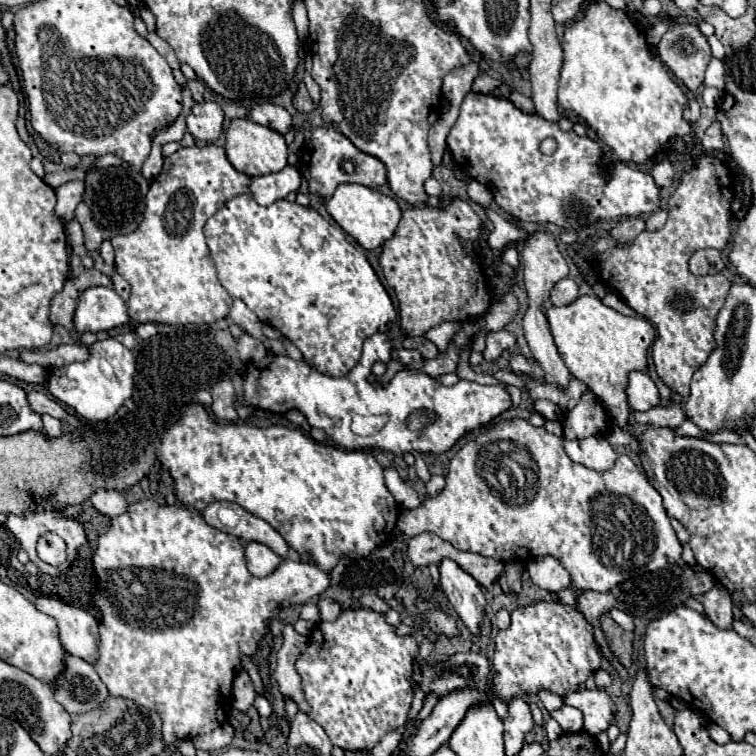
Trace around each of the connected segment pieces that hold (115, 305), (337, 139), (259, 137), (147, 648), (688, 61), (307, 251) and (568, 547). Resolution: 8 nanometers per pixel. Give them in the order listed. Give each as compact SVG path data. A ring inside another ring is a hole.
M91 287L81 295L73 321L79 333L97 333L129 323L129 313L125 301L111 287Z
M319 127L311 131L311 141L301 155L299 171L303 179L307 181L309 193L325 197L325 199L329 199L335 193L337 185L341 183L359 183L373 189L387 183L385 165L379 159L359 151L343 133L339 133L333 127Z
M233 119L229 129L225 131L225 153L229 163L249 175L249 177L257 177L257 175L269 175L269 173L277 173L287 165L287 145L285 139L275 133L269 127L263 127L259 123L253 123L249 119Z
M139 501L129 505L129 509L115 517L111 521L111 527L99 537L97 541L97 549L93 553L93 565L95 565L95 573L99 579L99 587L97 591L101 595L95 595L95 605L97 609L103 613L101 619L101 643L99 643L99 659L95 663L95 669L101 677L101 681L107 685L111 695L121 695L127 699L133 699L137 705L143 705L151 711L157 711L163 719L163 739L169 745L171 741L175 741L175 737L179 739L193 739L201 733L211 733L213 729L217 729L217 705L219 705L219 725L225 719L225 702L231 701L231 691L233 679L237 675L237 665L239 665L239 655L255 655L257 651L257 643L263 639L269 619L275 615L275 611L279 611L279 607L289 607L295 603L307 603L309 599L321 595L329 583L331 583L331 573L319 569L319 565L315 565L315 561L291 561L285 559L271 575L267 577L255 577L247 571L245 567L245 555L243 555L243 545L235 535L227 535L211 525L205 523L205 519L201 517L201 513L197 513L195 509L183 507L183 505L159 505L155 501Z
M675 23L661 37L657 53L689 91L697 91L703 83L705 69L713 57L707 37L693 23Z
M239 195L227 201L205 223L203 231L219 281L227 293L233 299L241 299L263 323L279 329L301 349L305 361L321 373L333 377L349 373L361 357L365 339L377 331L389 331L393 319L397 317L391 297L367 257L349 243L341 227L331 225L313 209L285 199L269 207L261 207L253 195Z
M501 419L497 421L493 427L489 427L485 433L481 433L475 441L469 441L465 443L457 455L451 459L449 463L449 473L447 473L447 483L445 487L435 495L435 497L425 497L425 501L417 507L417 509L405 509L401 511L401 517L397 521L397 527L407 535L407 537L415 537L423 531L433 531L435 535L439 535L441 539L449 541L453 547L461 549L461 551L471 551L471 553L477 553L477 555L483 555L483 557L491 557L495 561L511 561L511 559L519 559L519 557L537 557L537 555L553 555L561 561L561 565L569 571L571 575L571 587L575 587L577 591L609 591L613 589L615 585L627 581L627 577L633 577L633 573L645 573L645 571L655 571L655 569L661 569L665 567L667 563L677 563L681 559L681 543L669 523L669 517L663 509L663 499L661 495L655 491L655 487L639 473L639 469L635 467L635 463L627 457L627 455L619 455L617 463L613 469L609 471L603 471L603 473L597 473L593 469L587 469L575 461L571 461L563 449L563 439L561 437L555 437L551 433L547 433L543 427L533 427L529 425L525 419ZM603 493L609 493L609 495L617 495L617 497L625 497L629 499L629 503L633 503L633 507L625 509L629 519L631 519L631 525L633 529L613 529L613 525L617 523L615 517L611 513L605 513L603 511L603 501L597 499L597 495L603 495Z

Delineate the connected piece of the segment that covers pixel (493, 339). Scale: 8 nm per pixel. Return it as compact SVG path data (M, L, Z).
M505 329L491 331L491 333L485 335L485 345L487 345L485 351L483 351L485 359L487 361L495 361L497 357L501 357L501 353L505 349L509 349L509 347L515 345L515 337L509 331L505 331Z

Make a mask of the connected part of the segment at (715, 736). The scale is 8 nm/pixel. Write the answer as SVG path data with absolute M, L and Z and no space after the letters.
M709 725L709 735L711 735L711 739L715 741L715 743L729 743L731 741L731 735L725 731L725 729L721 729L719 725Z

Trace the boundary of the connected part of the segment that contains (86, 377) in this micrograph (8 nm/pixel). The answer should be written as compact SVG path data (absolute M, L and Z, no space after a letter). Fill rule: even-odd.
M107 337L103 341L95 341L89 347L87 361L53 369L49 375L49 393L57 401L71 407L79 417L85 417L89 421L107 421L133 395L135 385L133 375L135 375L133 353L117 339Z

